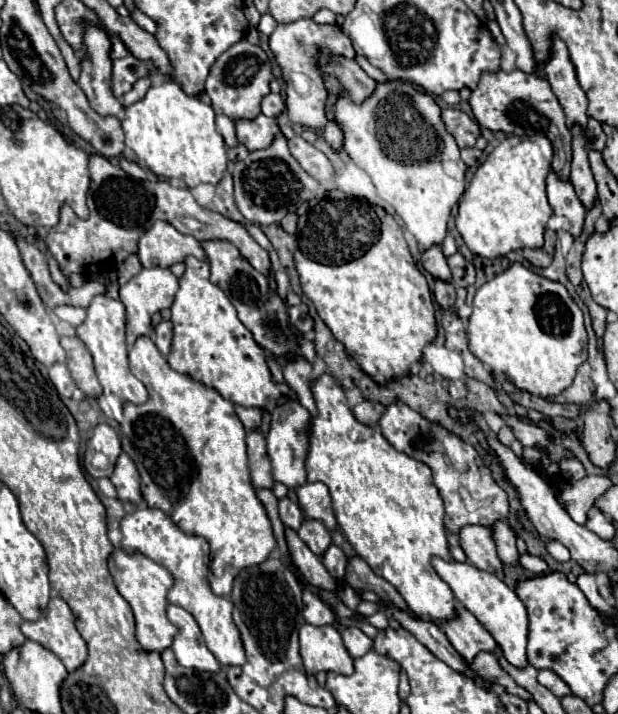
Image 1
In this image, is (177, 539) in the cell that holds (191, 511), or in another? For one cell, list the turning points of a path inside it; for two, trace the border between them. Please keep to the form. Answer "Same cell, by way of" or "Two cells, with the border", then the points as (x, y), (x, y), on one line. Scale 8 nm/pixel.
Two cells, with the border (143, 504), (164, 511), (180, 529), (183, 529), (186, 533), (204, 537), (208, 541), (211, 557), (208, 579), (211, 590), (216, 595), (229, 598)

